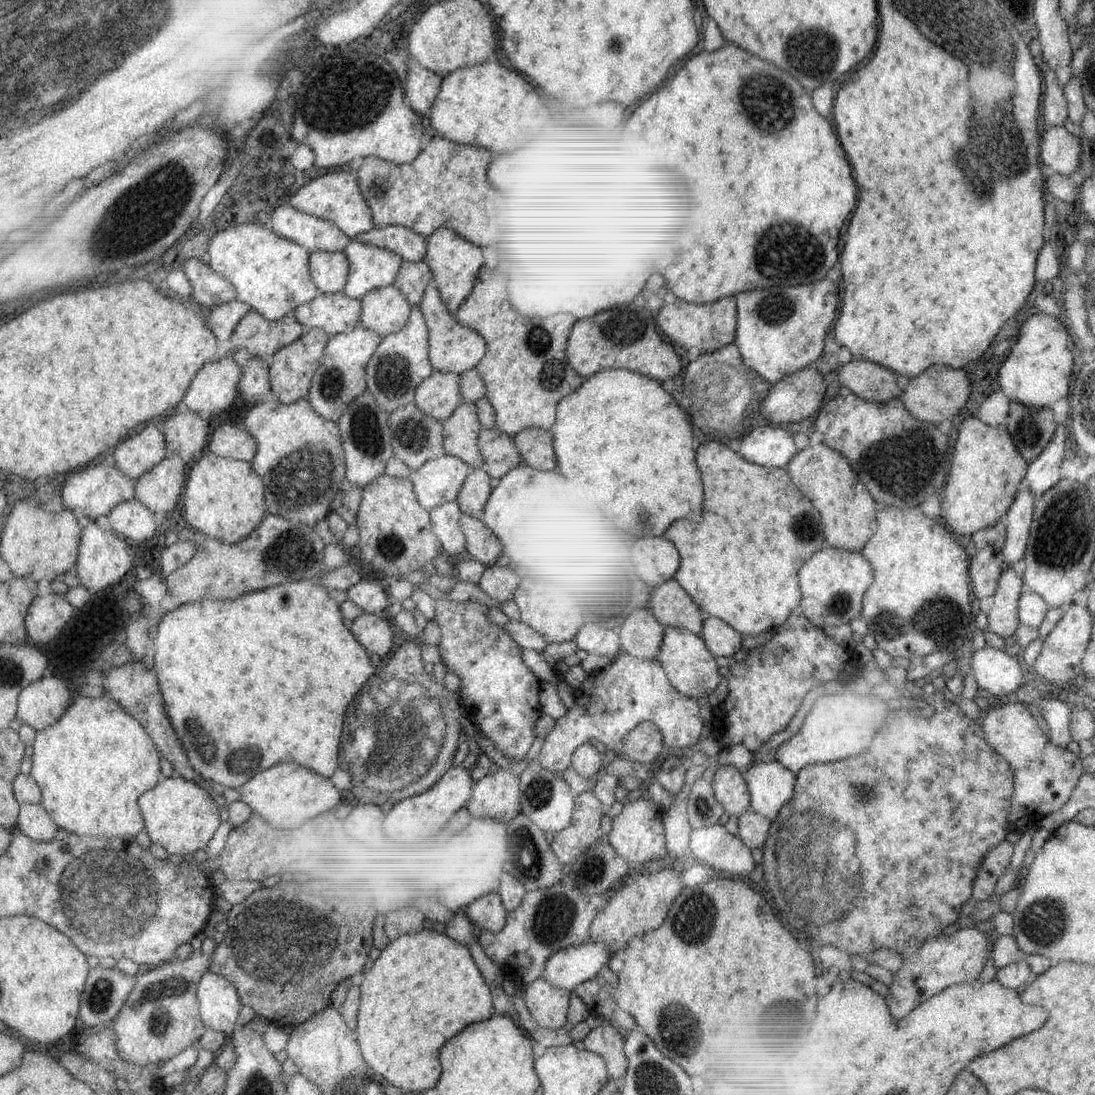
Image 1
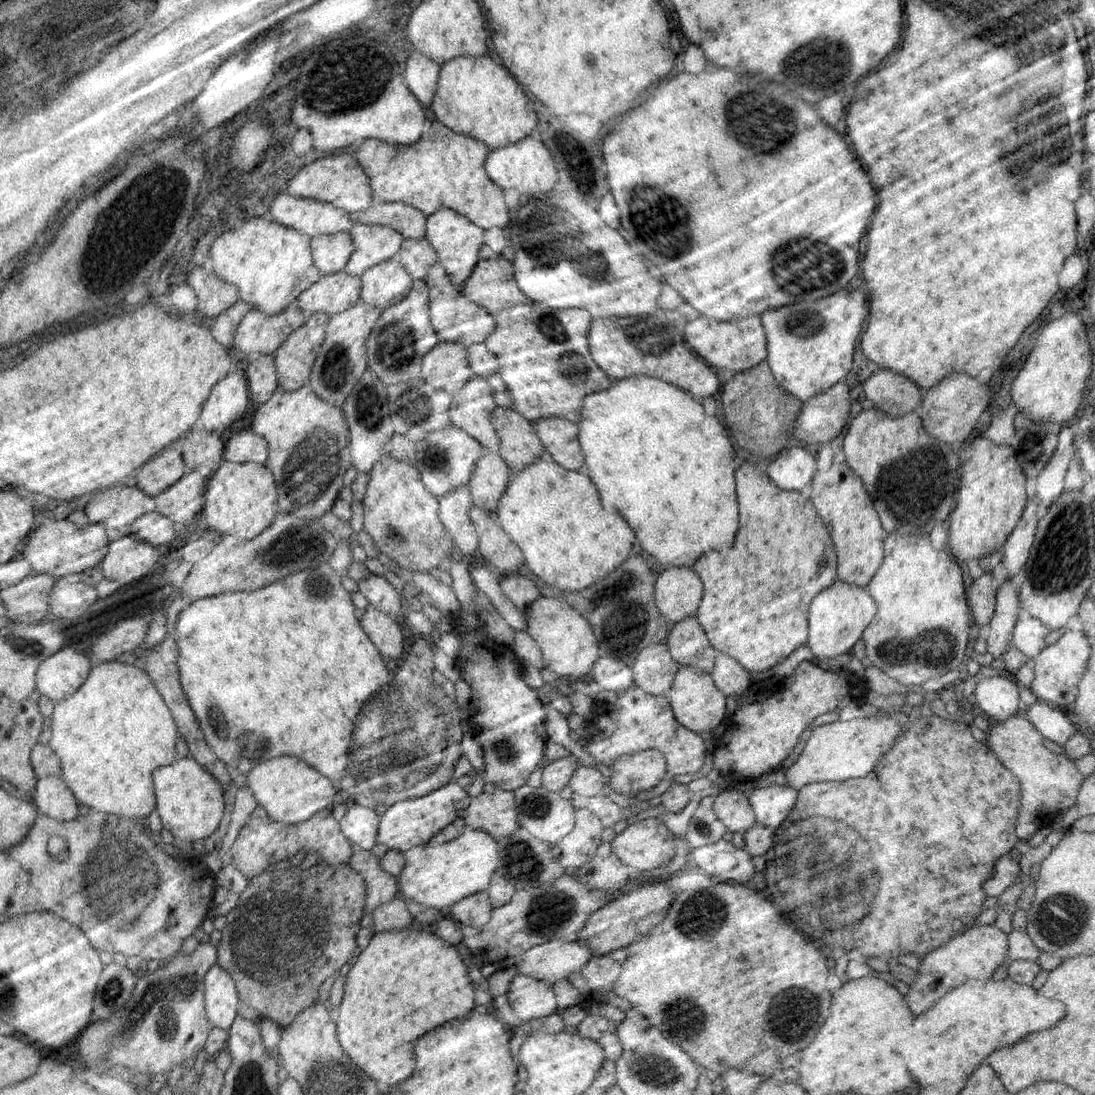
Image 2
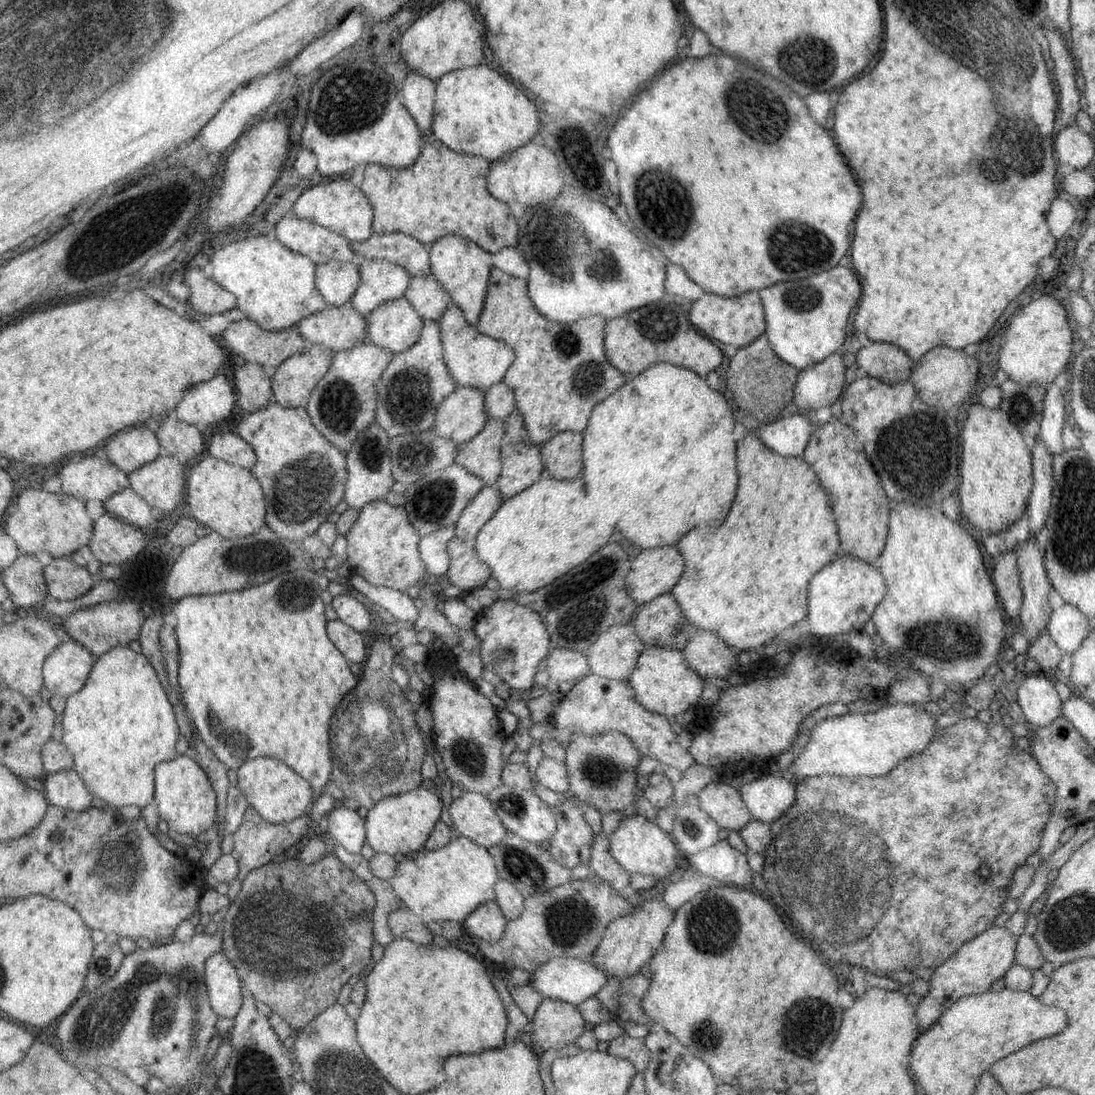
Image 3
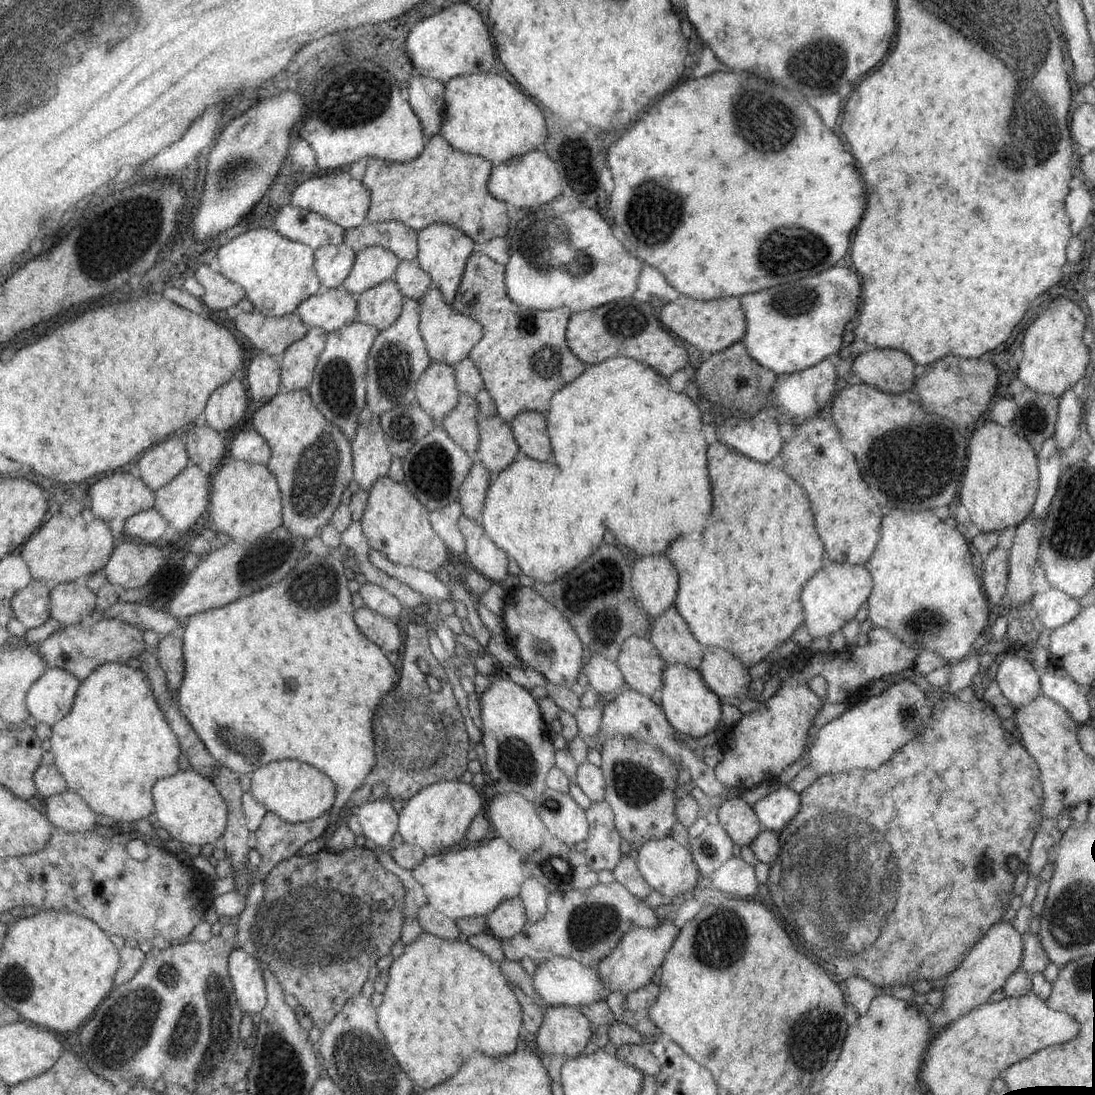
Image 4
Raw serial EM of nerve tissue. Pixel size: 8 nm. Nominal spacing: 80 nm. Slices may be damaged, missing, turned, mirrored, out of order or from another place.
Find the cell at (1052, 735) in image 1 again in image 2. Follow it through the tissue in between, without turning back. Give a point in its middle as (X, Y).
(1054, 726)

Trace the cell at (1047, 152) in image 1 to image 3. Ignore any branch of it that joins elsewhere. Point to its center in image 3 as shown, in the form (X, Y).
(1074, 148)

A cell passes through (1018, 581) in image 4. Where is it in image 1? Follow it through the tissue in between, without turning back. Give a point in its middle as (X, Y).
(1002, 620)

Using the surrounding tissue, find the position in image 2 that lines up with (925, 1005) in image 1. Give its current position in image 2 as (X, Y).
(938, 997)

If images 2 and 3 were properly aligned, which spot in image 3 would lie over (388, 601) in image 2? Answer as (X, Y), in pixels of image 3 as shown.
(356, 614)

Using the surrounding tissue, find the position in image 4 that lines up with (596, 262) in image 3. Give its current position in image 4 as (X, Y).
(573, 258)

